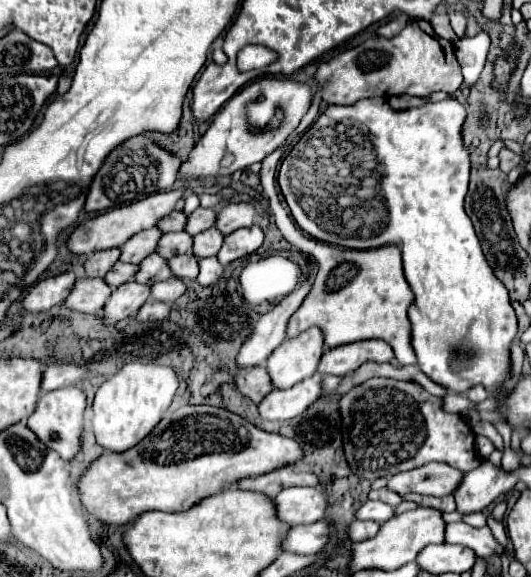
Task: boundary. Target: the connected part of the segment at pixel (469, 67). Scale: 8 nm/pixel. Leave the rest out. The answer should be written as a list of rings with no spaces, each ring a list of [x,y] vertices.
[[[457,42],[457,44],[455,44],[457,60],[459,60],[459,64],[461,64],[465,84],[467,84],[469,88],[479,80],[479,74],[481,74],[483,64],[485,64],[487,50],[489,50],[489,42],[471,42],[471,44]]]

